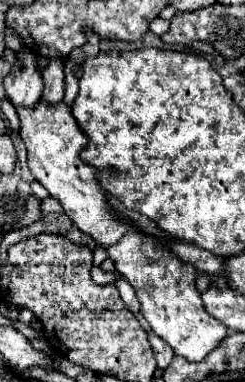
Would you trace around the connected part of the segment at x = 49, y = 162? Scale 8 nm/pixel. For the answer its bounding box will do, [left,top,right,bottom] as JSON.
[17,99,227,361]

